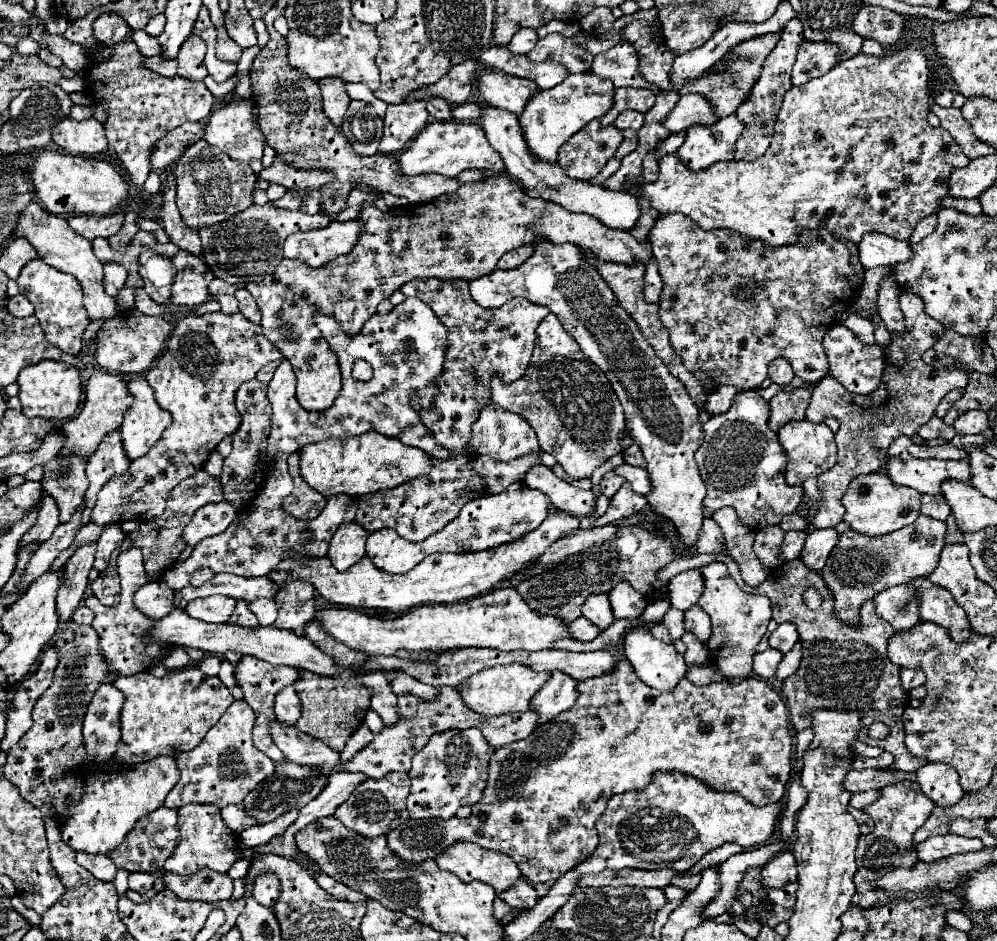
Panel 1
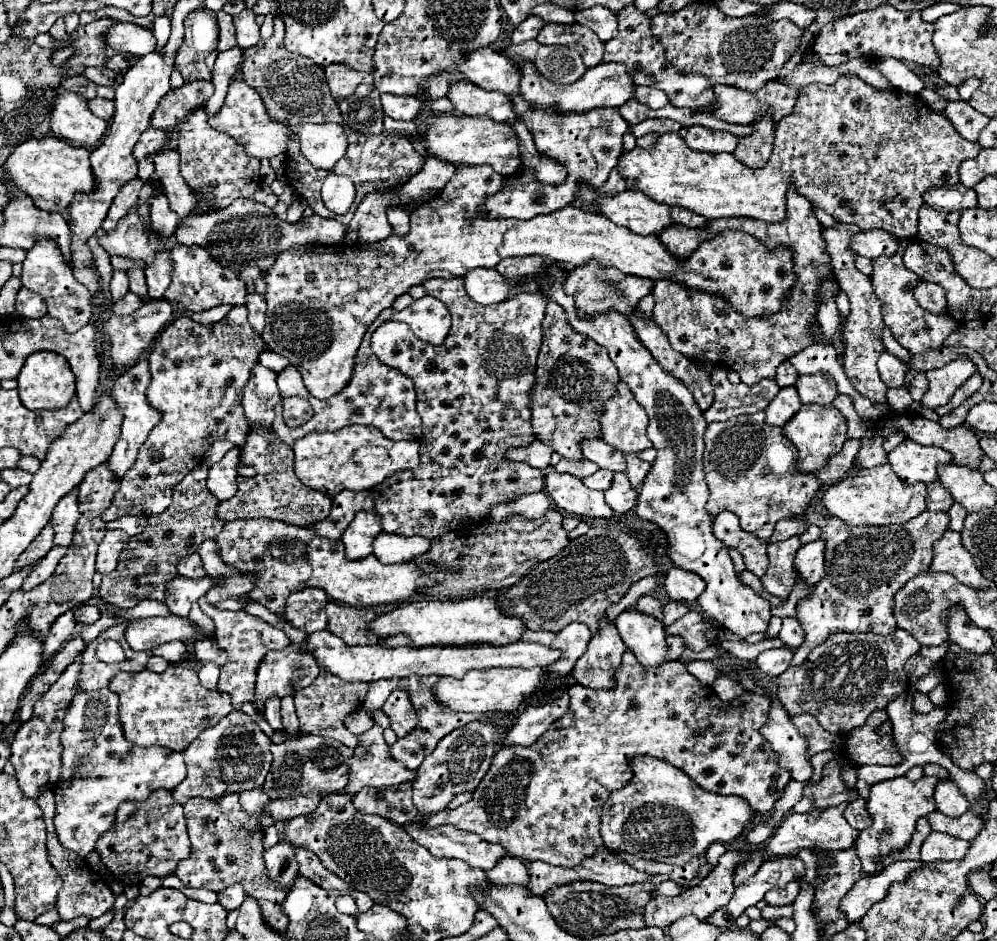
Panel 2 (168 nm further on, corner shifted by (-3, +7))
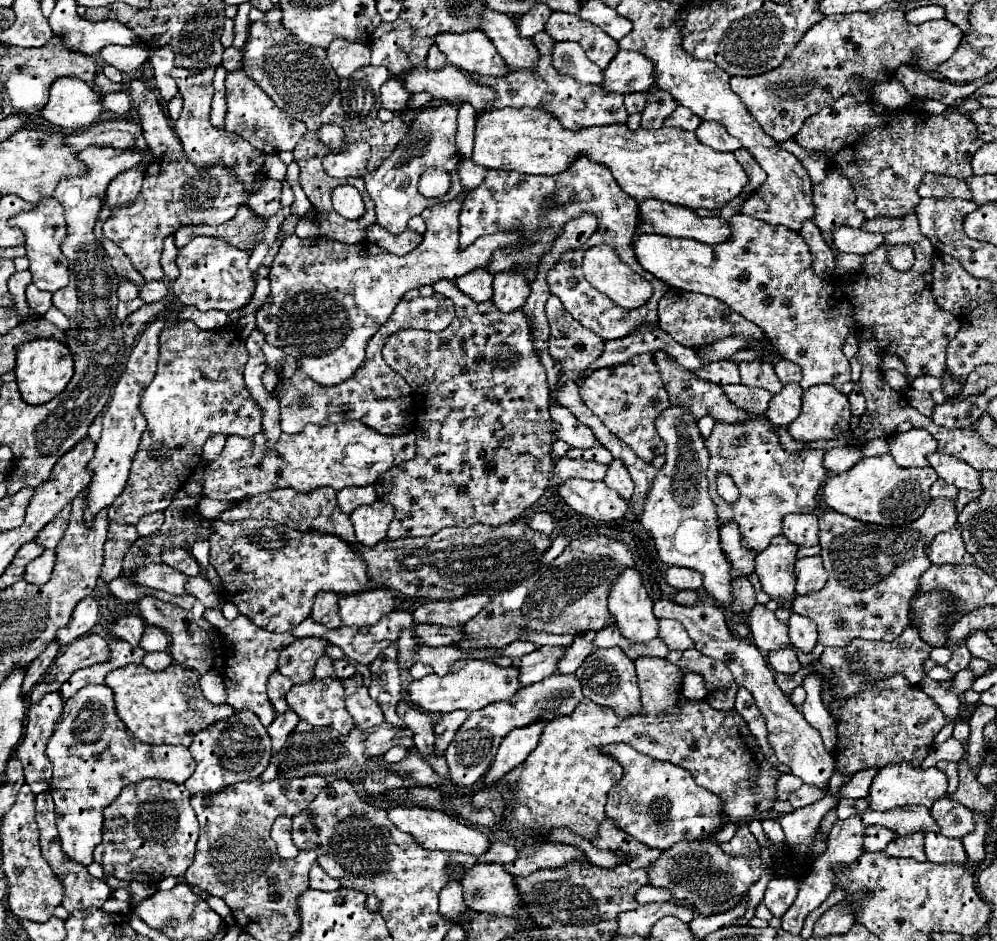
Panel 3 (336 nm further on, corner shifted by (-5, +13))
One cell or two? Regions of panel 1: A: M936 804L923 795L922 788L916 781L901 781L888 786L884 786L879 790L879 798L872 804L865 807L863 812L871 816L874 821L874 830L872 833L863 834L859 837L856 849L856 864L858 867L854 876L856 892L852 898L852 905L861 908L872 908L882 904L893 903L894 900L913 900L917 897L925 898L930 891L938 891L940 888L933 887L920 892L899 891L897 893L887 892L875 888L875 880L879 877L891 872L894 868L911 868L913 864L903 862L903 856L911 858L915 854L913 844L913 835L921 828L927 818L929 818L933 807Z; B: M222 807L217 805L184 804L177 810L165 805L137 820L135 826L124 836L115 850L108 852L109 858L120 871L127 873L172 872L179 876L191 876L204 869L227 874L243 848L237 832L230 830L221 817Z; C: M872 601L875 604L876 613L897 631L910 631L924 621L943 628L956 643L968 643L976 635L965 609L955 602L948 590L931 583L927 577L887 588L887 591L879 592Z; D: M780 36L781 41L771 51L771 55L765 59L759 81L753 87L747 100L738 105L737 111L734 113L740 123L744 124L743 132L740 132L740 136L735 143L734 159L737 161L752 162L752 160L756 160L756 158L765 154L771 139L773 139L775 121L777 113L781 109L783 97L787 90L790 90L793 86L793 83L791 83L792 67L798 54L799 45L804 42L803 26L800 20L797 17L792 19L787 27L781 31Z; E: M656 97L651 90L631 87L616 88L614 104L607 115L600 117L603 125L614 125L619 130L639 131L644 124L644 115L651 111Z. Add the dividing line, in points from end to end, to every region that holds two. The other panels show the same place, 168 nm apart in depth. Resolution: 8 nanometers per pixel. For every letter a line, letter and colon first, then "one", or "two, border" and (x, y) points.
A: one
B: two, border (176, 810), (179, 839), (173, 853), (165, 861), (163, 870)
C: two, border (907, 583), (911, 584), (916, 590), (919, 598), (918, 611), (922, 620)
D: one
E: two, border (643, 115), (635, 109), (627, 109), (614, 120), (614, 124)

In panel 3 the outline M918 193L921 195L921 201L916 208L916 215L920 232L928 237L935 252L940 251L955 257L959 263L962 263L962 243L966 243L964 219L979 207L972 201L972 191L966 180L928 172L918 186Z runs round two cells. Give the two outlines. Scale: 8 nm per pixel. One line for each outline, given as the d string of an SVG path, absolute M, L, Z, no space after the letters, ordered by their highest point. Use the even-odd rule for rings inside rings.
M933 172L924 175L918 186L918 193L921 198L972 200L972 191L970 191L965 179L950 177L945 174L933 174Z
M921 198L916 215L919 222L920 232L928 237L935 252L945 253L955 257L959 263L962 263L962 243L966 243L966 233L963 229L964 219L979 207L972 200L960 198Z

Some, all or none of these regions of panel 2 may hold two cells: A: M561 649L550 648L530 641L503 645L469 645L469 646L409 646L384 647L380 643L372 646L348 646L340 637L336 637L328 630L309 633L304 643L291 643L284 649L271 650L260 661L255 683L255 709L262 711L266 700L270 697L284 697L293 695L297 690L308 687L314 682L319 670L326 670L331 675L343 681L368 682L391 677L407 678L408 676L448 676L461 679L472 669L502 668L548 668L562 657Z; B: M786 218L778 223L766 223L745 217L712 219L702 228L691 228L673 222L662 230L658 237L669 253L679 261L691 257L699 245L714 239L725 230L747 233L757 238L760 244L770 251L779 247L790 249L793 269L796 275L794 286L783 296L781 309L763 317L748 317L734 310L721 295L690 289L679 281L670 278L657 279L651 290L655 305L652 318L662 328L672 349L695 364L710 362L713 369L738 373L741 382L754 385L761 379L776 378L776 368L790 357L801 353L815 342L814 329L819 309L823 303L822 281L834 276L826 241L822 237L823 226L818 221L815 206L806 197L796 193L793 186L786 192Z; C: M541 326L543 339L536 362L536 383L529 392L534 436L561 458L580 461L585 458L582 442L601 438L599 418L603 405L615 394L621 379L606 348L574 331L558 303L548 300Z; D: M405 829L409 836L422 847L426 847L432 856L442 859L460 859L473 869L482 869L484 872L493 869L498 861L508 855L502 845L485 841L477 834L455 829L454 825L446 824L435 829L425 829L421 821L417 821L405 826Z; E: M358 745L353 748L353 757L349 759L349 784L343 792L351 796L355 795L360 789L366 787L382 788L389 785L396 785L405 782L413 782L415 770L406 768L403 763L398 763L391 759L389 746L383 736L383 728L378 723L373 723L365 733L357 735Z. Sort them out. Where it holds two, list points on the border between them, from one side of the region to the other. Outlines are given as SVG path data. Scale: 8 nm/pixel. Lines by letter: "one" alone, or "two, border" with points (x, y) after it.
A: two, border (291, 644), (297, 645), (307, 652), (316, 661), (319, 669)
B: one
C: one
D: one
E: one

